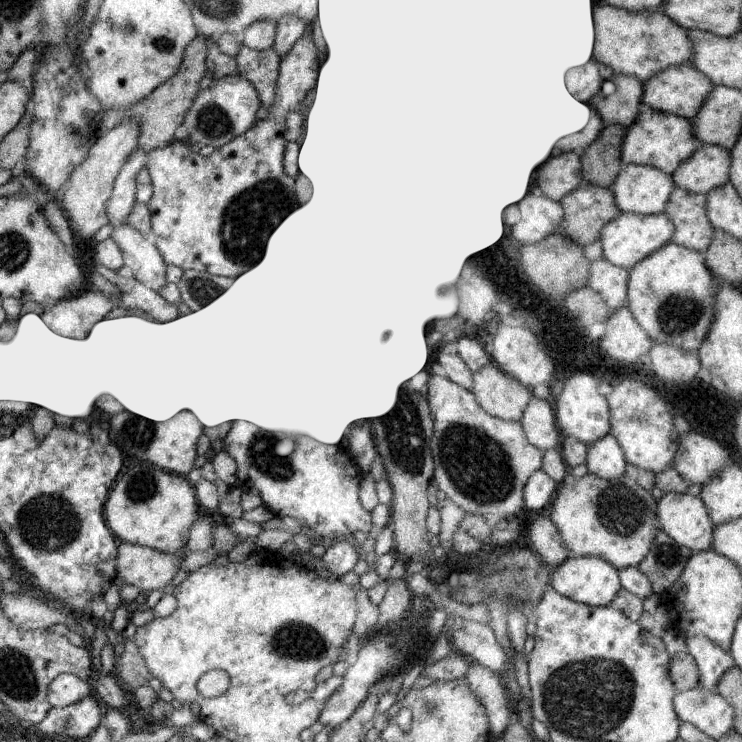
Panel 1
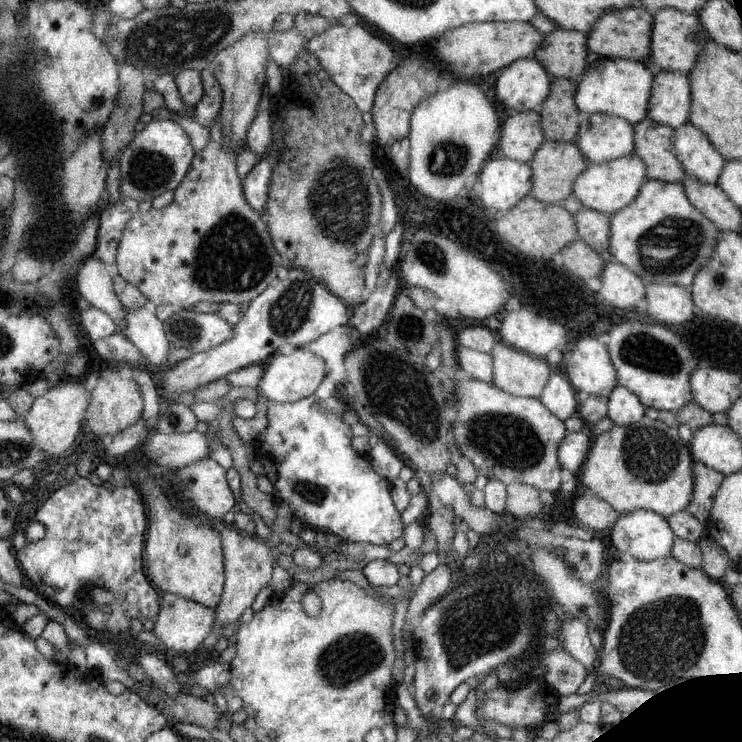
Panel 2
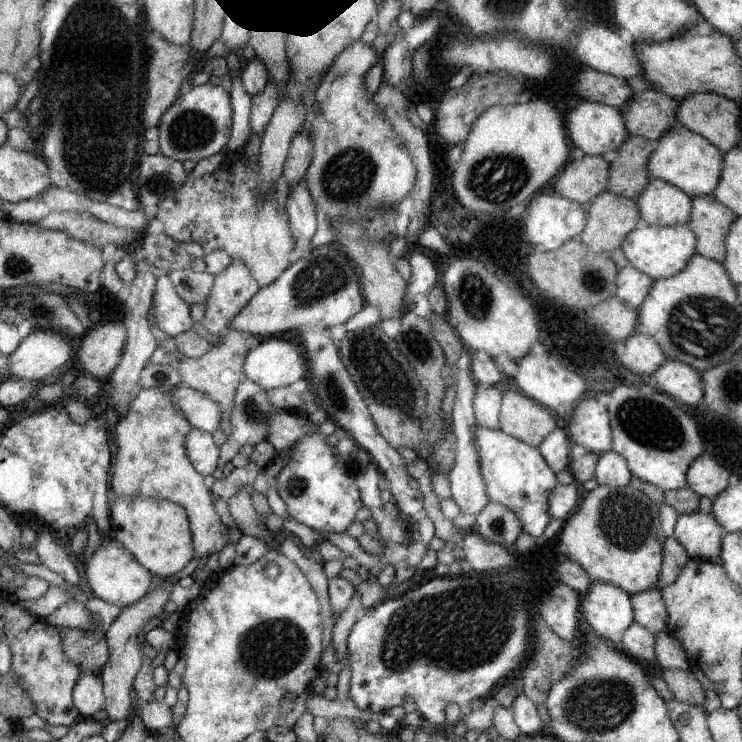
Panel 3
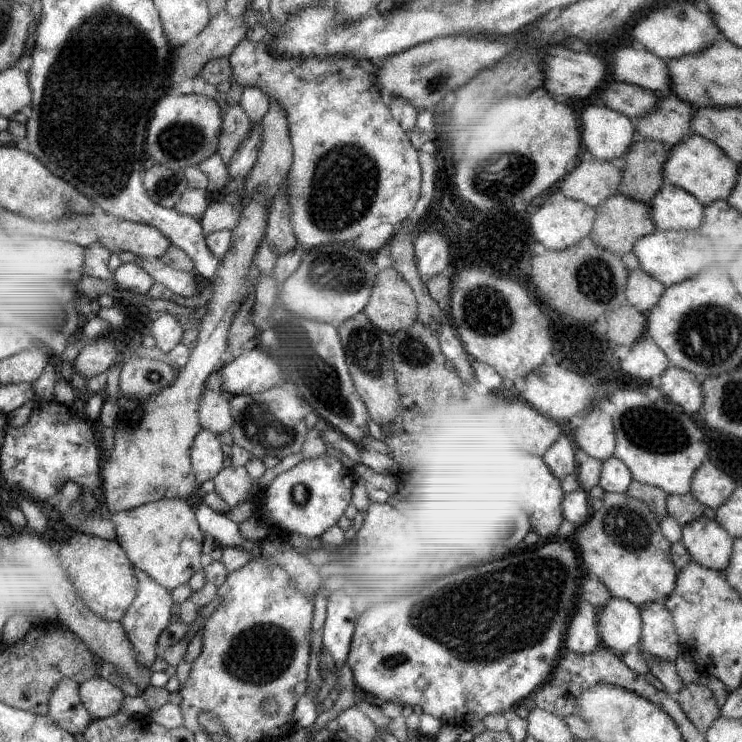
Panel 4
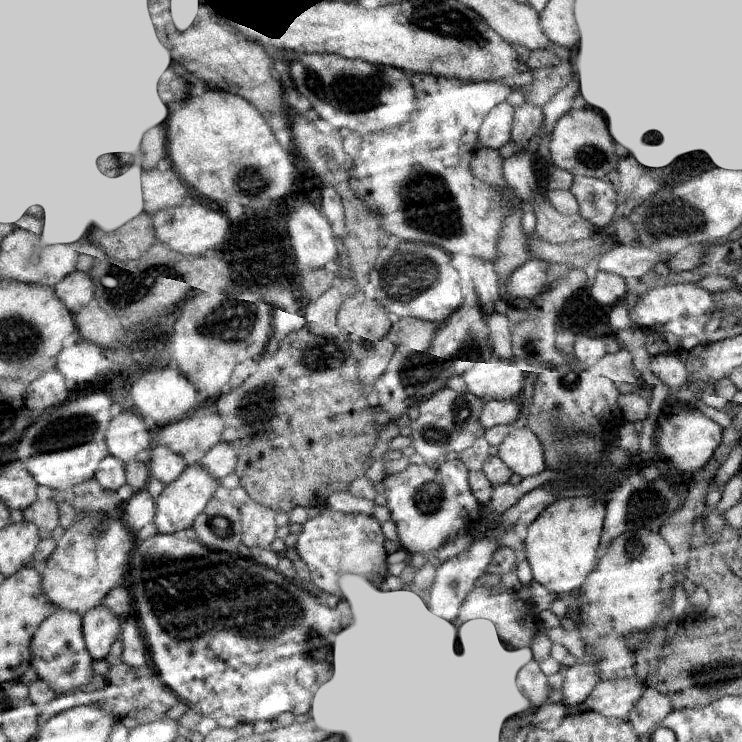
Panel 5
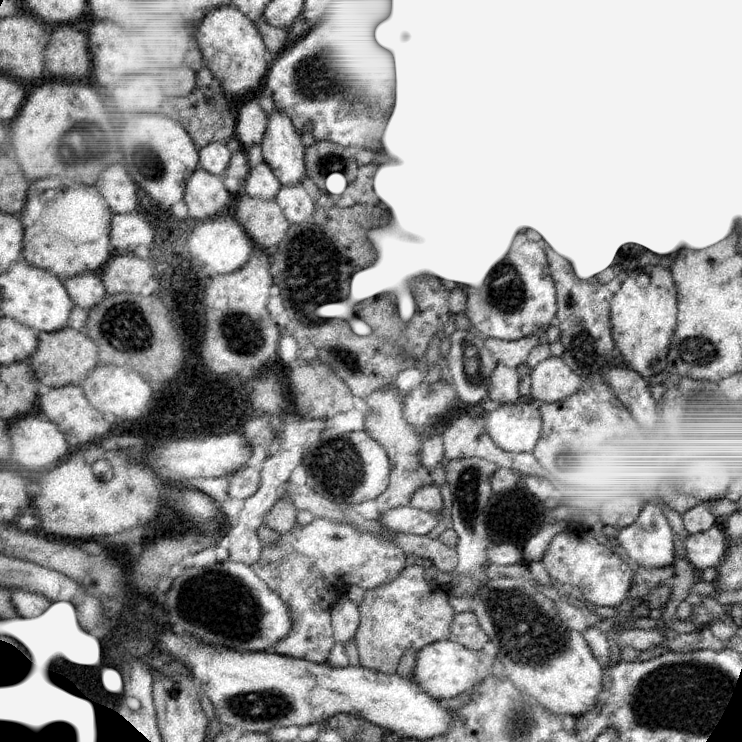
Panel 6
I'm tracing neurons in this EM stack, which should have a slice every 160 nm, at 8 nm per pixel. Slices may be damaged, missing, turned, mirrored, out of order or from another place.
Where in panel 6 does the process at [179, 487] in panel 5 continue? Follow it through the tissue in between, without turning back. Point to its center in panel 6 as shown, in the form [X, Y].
[283, 149]

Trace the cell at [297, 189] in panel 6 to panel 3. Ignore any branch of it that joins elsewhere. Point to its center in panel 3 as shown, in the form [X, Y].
[487, 400]

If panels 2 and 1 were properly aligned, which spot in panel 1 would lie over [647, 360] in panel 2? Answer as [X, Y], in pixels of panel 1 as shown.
[642, 424]

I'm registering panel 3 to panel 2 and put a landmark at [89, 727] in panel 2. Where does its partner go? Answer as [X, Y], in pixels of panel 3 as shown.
[14, 652]

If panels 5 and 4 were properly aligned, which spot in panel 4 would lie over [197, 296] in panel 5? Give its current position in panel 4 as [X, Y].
[529, 300]

